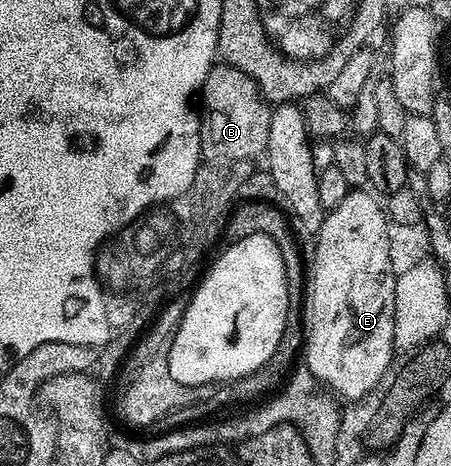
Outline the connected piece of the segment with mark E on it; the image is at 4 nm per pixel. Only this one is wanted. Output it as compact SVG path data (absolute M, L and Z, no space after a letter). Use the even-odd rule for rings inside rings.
M350 190L338 206L327 209L322 230L316 236L316 250L311 257L312 277L308 280L308 297L304 300L304 364L341 401L360 400L370 395L380 383L383 385L394 353L392 307L397 273L392 267L388 241L390 221L385 205L381 201L379 204L375 198L368 190Z

